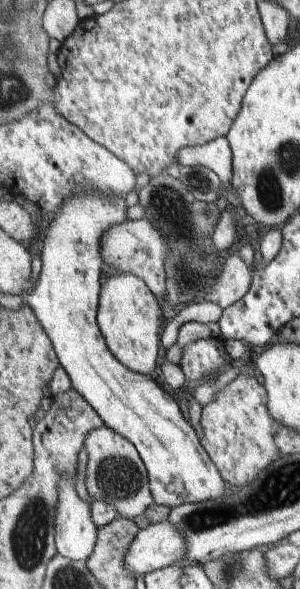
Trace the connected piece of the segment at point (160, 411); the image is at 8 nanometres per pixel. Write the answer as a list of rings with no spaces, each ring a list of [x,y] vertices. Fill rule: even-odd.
[[[92,193],[65,200],[42,234],[42,268],[35,288],[26,300],[34,308],[41,324],[49,333],[58,352],[60,364],[69,373],[74,388],[90,401],[91,406],[95,407],[107,426],[127,437],[138,448],[150,476],[150,489],[154,502],[171,508],[187,503],[207,503],[209,500],[222,503],[231,486],[223,478],[222,472],[203,446],[193,426],[185,420],[177,400],[162,388],[153,376],[132,371],[121,364],[108,347],[100,329],[98,312],[105,280],[101,274],[106,268],[101,250],[102,236],[106,234],[108,228],[123,221],[127,221],[127,204],[125,199],[120,197],[111,198]]]

